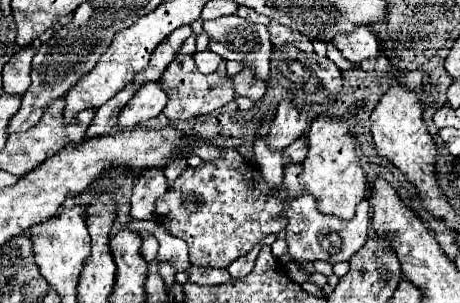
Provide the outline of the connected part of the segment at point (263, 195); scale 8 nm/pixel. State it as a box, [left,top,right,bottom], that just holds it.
[155,148,305,268]

